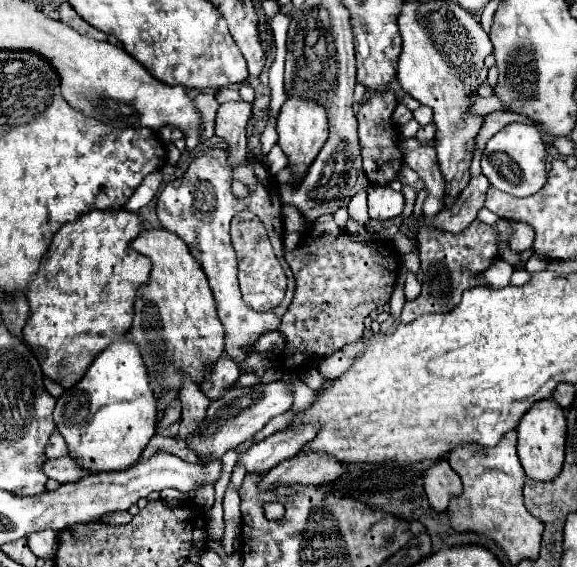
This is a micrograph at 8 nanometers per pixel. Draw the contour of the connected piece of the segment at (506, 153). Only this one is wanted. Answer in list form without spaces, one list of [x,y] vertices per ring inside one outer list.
[[[507,124],[503,130],[499,130],[485,146],[483,158],[481,158],[481,170],[489,178],[489,182],[511,194],[511,196],[531,196],[539,192],[545,184],[545,144],[537,132],[537,128],[529,124]]]

